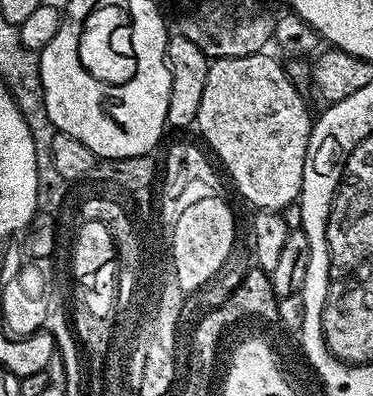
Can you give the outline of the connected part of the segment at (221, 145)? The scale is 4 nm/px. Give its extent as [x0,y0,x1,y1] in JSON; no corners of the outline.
[196,52,312,212]

